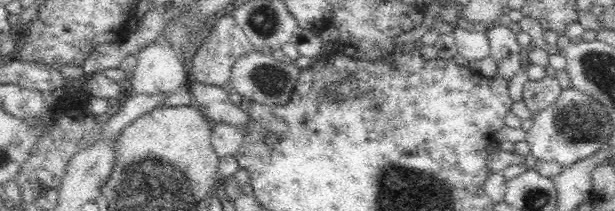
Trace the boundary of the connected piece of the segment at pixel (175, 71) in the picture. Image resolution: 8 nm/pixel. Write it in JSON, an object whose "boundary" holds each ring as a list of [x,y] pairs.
{"boundary":[[[164,37],[140,49],[136,68],[129,77],[132,86],[128,94],[172,94],[187,81],[178,51]]]}

